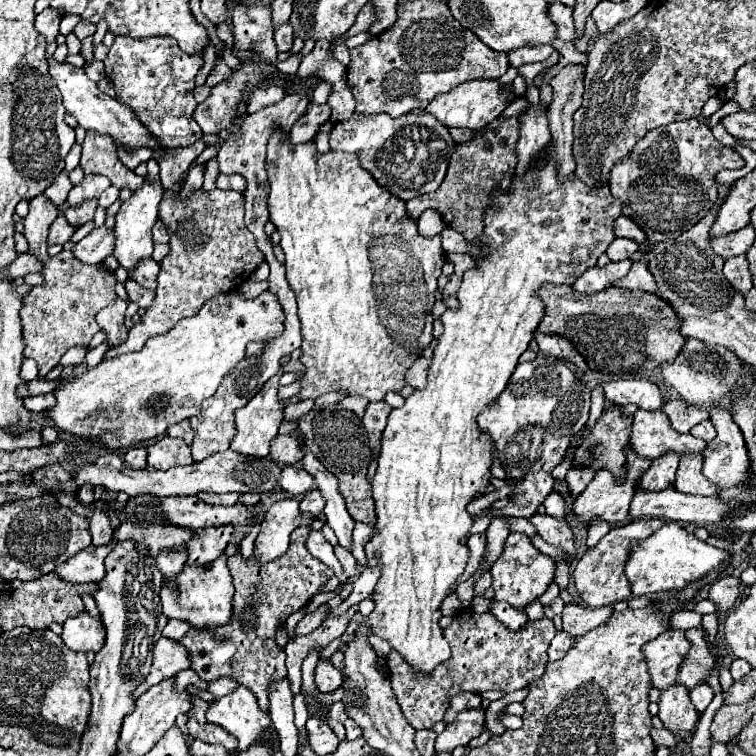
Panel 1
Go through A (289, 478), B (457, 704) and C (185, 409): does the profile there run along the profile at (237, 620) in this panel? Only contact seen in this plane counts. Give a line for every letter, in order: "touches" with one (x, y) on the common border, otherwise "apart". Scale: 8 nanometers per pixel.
A: apart
B: apart
C: apart

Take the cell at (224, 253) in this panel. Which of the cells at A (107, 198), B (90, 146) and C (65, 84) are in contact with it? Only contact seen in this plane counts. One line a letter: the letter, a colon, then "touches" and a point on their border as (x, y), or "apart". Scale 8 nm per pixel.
A: apart
B: touches (121, 161)
C: touches (138, 147)

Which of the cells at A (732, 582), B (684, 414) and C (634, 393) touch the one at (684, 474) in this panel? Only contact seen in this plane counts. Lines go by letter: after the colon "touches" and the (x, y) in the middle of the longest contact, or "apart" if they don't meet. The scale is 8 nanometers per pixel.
A: apart
B: apart
C: apart

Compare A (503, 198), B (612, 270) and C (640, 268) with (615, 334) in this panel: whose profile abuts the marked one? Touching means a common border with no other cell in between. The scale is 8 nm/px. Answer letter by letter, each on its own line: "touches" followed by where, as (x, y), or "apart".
A: touches (543, 302)
B: touches (588, 294)
C: touches (633, 289)

